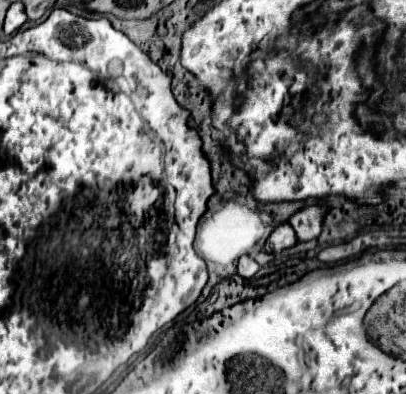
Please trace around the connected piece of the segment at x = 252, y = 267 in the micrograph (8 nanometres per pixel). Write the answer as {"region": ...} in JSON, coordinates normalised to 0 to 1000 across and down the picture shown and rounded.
{"region":[[[594,650],[594,655],[589,655],[589,675],[584,675],[584,695],[589,695],[589,701],[618,706],[633,685],[638,685],[638,670],[633,670],[623,655],[613,655],[613,650]]]}

